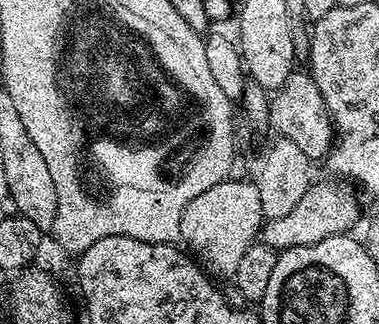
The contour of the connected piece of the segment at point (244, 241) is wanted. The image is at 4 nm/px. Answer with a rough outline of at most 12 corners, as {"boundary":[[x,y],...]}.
{"boundary":[[229,179],[182,213],[180,238],[230,279],[265,219],[255,182]]}

